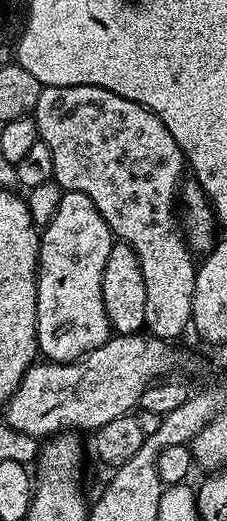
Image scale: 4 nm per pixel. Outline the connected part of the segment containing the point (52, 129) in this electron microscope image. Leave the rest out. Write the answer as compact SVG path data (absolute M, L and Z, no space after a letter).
M77 85L76 87L44 87L41 97L37 97L37 105L33 112L33 118L39 130L40 140L49 145L49 153L53 153L53 179L64 191L76 191L85 193L93 205L97 205L97 213L105 217L109 225L112 236L116 240L130 245L133 253L137 253L137 261L141 261L141 274L145 276L145 321L146 330L156 339L175 341L175 338L191 327L191 314L193 313L193 289L195 288L195 273L197 263L193 258L193 252L187 245L187 240L181 234L181 223L177 218L177 192L181 186L179 174L185 171L185 160L183 150L173 141L173 133L165 129L163 122L155 116L149 109L145 109L141 104L129 101L109 89L100 87L90 87L89 85Z

